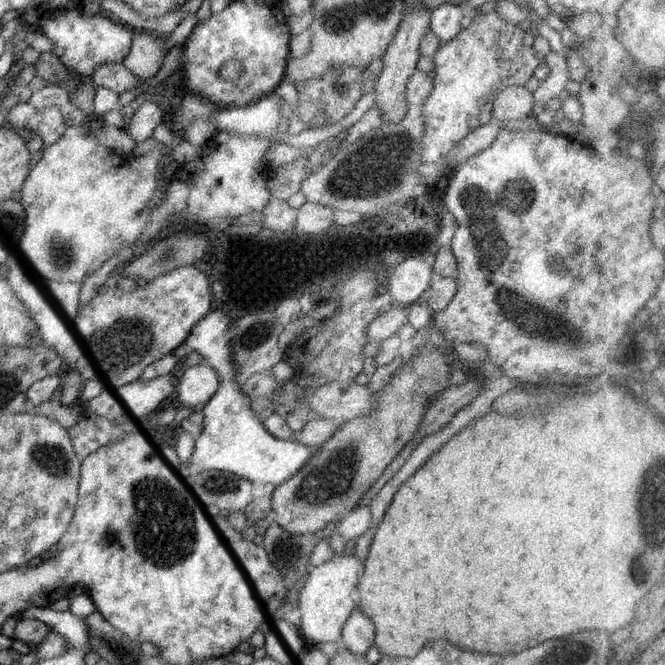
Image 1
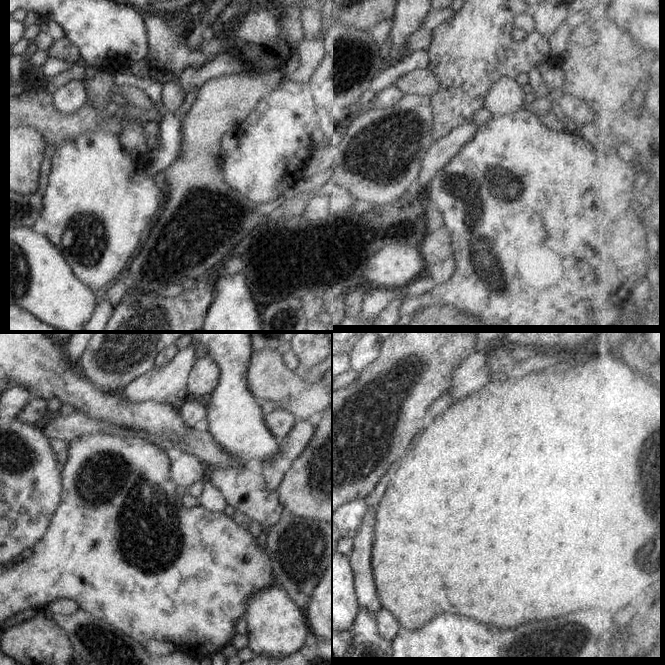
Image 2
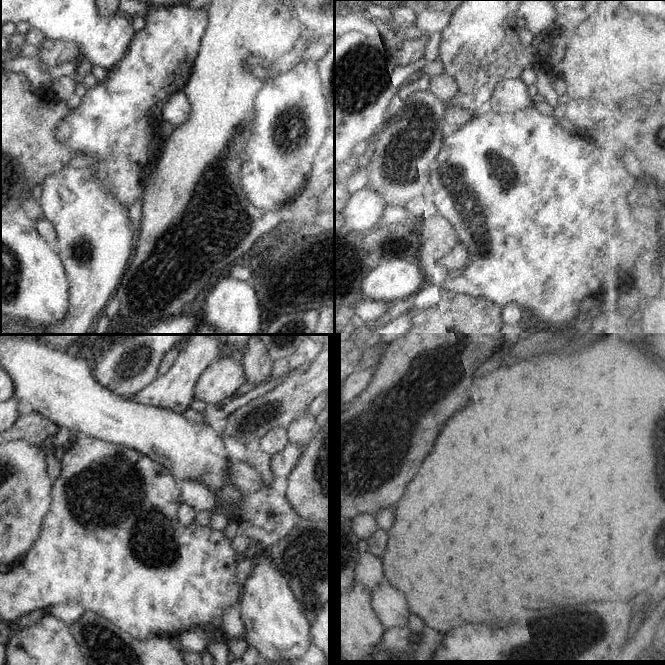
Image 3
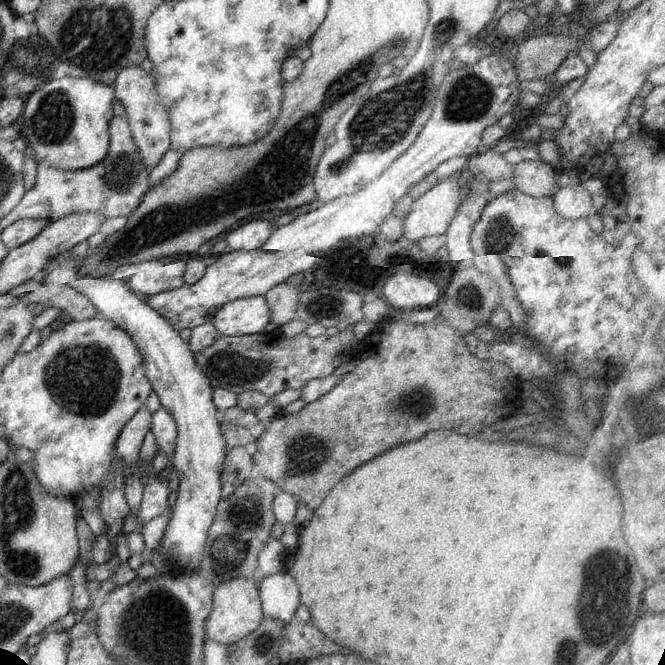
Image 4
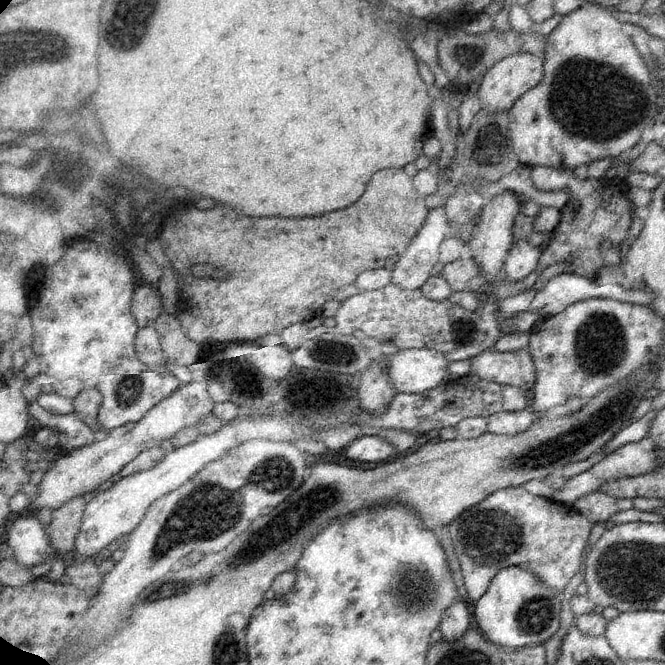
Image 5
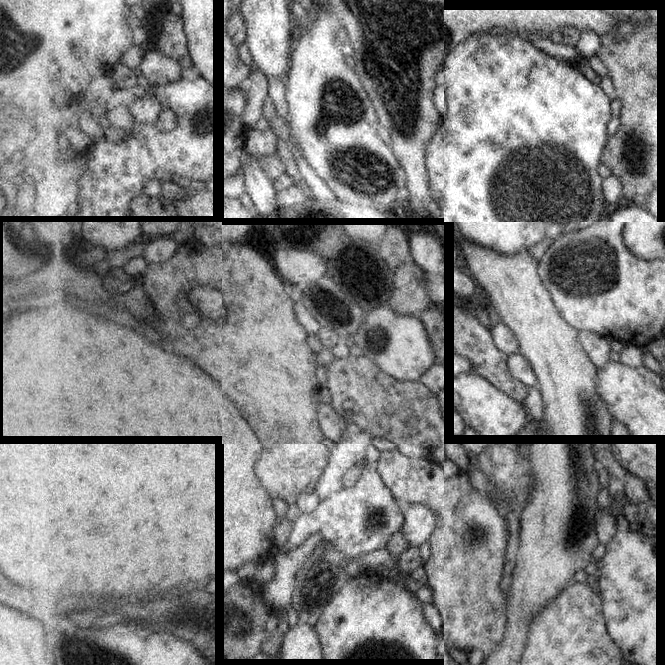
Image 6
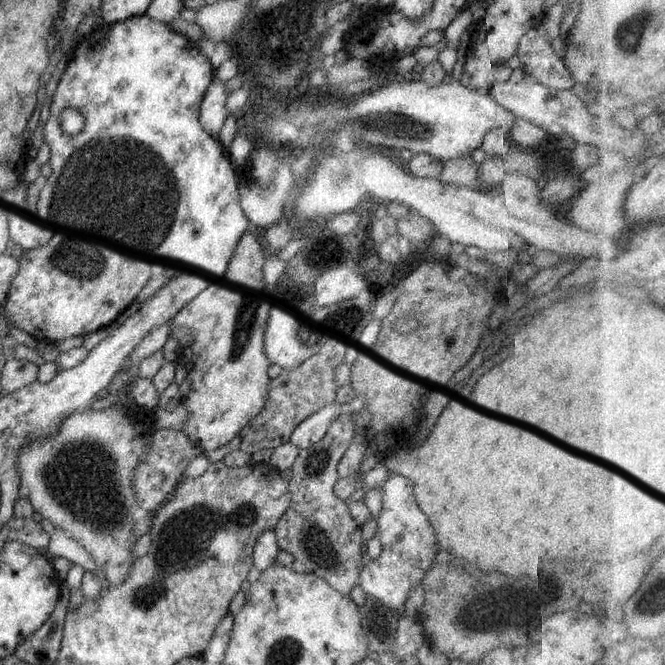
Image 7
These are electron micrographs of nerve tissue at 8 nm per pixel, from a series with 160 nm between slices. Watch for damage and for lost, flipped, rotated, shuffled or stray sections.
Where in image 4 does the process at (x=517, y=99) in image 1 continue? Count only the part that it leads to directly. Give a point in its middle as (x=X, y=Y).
(x=573, y=203)

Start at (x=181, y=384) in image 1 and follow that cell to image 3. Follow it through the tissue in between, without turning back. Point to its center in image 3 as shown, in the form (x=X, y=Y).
(x=224, y=377)

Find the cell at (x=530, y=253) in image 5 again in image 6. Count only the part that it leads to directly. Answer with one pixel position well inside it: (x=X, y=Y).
(x=417, y=523)

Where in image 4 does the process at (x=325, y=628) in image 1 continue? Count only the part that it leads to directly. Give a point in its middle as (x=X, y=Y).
(x=236, y=613)

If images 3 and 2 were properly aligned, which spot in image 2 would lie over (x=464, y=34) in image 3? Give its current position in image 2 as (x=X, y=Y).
(x=456, y=35)

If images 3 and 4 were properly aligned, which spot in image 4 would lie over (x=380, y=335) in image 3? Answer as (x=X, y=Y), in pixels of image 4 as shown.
(x=377, y=345)

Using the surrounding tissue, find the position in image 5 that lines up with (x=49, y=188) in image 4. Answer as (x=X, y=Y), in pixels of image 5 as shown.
(x=563, y=546)

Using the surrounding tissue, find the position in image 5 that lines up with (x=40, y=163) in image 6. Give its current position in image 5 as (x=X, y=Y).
(x=3, y=271)

